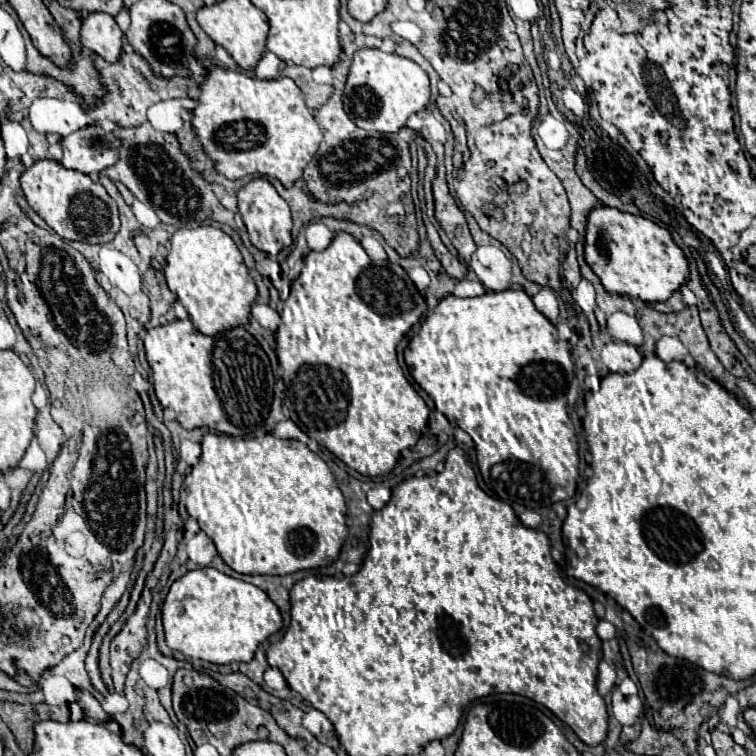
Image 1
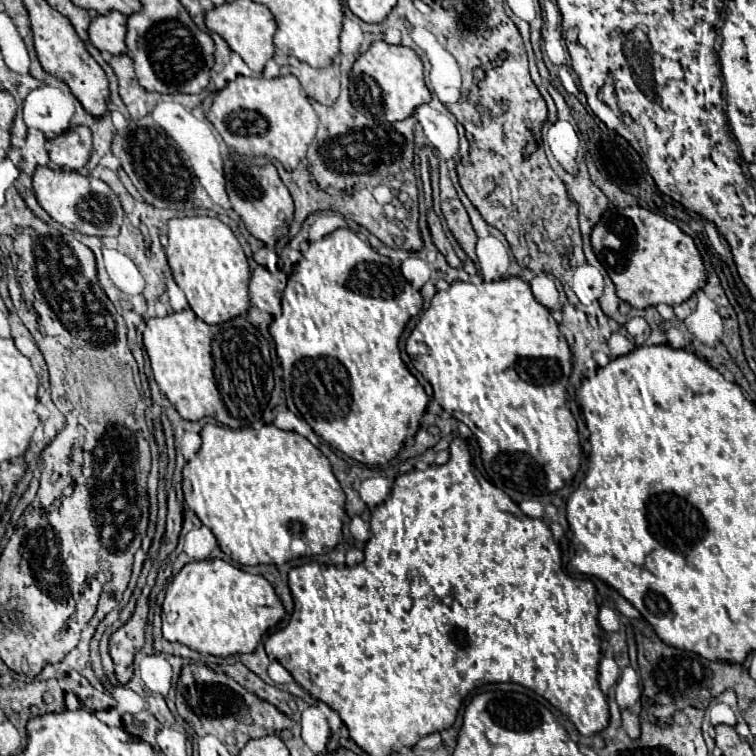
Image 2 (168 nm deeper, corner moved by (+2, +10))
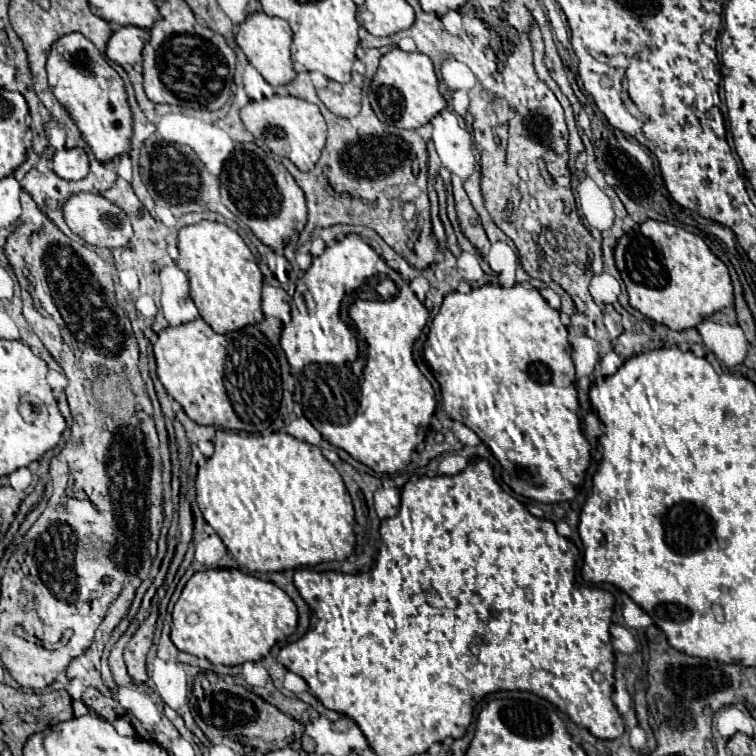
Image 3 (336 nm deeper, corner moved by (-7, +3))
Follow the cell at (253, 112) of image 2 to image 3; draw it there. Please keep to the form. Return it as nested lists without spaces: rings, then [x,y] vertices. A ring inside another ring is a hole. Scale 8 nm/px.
[[[272,95],[260,101],[250,101],[240,109],[240,119],[260,145],[280,157],[288,157],[300,171],[314,169],[320,159],[326,143],[326,123],[316,105],[292,95]]]

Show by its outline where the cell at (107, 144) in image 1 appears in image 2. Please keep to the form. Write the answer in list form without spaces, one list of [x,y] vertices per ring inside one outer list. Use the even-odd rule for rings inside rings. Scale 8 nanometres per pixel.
[[[85,126],[71,128],[49,142],[49,158],[65,170],[81,170],[91,152],[91,132]]]

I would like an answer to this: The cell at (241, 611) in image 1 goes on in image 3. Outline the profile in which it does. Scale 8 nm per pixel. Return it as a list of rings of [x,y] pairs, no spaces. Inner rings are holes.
[[[204,569],[192,575],[182,589],[180,599],[172,611],[172,643],[190,655],[208,659],[214,665],[242,665],[244,661],[260,661],[268,655],[272,645],[296,631],[298,611],[292,599],[270,581],[262,581],[240,569]]]

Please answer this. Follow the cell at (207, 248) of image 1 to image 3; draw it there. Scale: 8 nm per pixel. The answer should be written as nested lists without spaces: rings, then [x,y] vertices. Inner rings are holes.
[[[212,221],[182,227],[178,233],[178,249],[180,257],[176,263],[188,275],[190,297],[196,303],[202,319],[216,333],[238,331],[264,319],[260,309],[262,273],[256,265],[256,257],[234,229]]]

